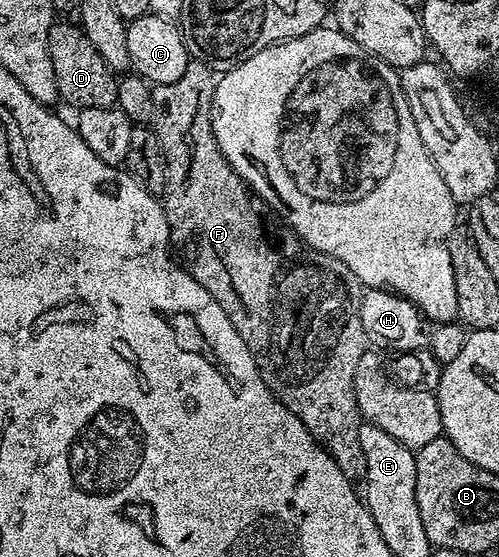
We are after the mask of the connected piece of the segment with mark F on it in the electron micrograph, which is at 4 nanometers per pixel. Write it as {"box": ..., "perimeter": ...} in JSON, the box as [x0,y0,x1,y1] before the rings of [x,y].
{"box":[152,59,366,481],"perimeter":[[[189,59],[186,74],[182,74],[182,78],[178,78],[178,82],[157,84],[152,89],[154,114],[156,115],[154,131],[156,137],[162,142],[162,150],[168,167],[162,203],[172,239],[171,251],[180,267],[192,275],[194,282],[198,282],[198,286],[205,288],[210,294],[210,298],[214,298],[214,302],[218,302],[218,306],[222,306],[222,310],[226,310],[230,322],[234,322],[234,330],[238,330],[238,334],[242,334],[242,342],[246,342],[246,350],[250,350],[250,354],[254,354],[254,362],[258,366],[266,386],[270,386],[272,393],[303,422],[306,430],[310,430],[312,437],[328,451],[330,458],[334,458],[334,462],[338,462],[342,474],[346,474],[348,480],[363,481],[366,474],[366,454],[362,454],[362,442],[358,442],[358,430],[362,423],[362,417],[358,410],[356,387],[354,386],[354,374],[358,367],[358,358],[362,358],[362,354],[366,350],[362,318],[360,317],[362,285],[357,276],[338,258],[307,247],[296,231],[288,224],[281,222],[276,213],[272,211],[272,207],[248,187],[247,182],[230,166],[230,162],[226,162],[226,158],[214,138],[214,126],[212,125],[212,103],[214,102],[217,79],[217,73],[213,68],[206,66],[200,60]]]}

